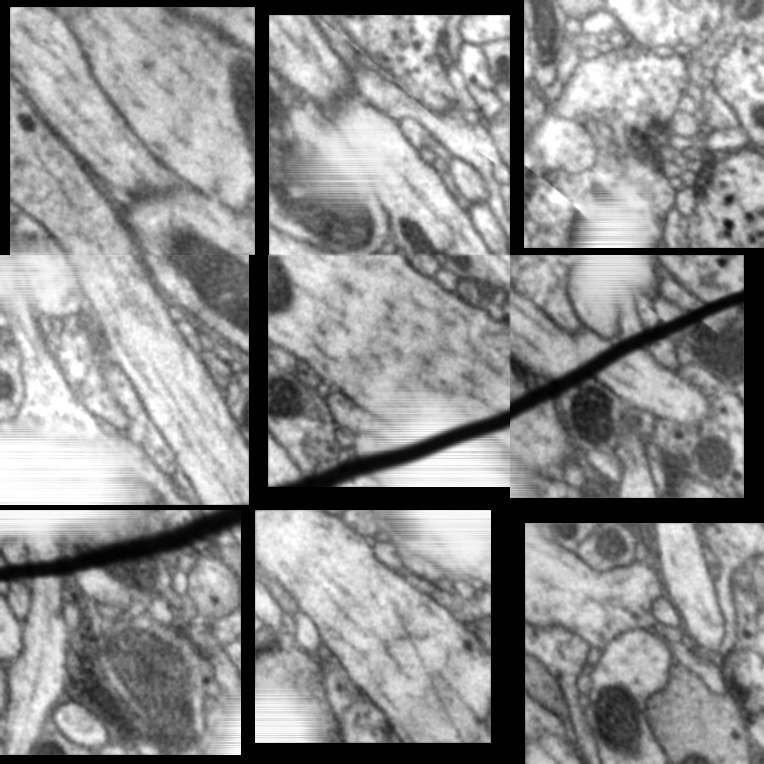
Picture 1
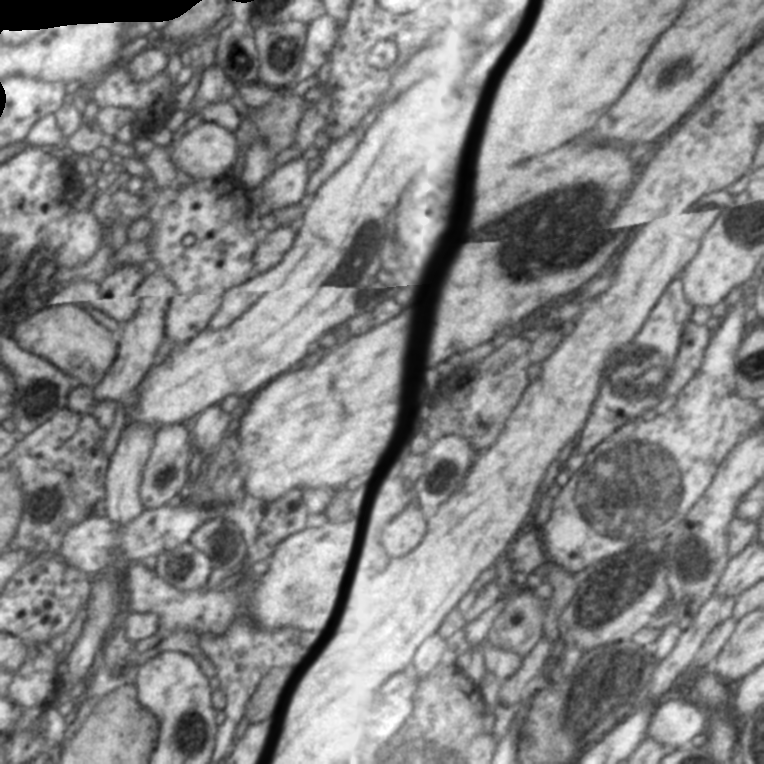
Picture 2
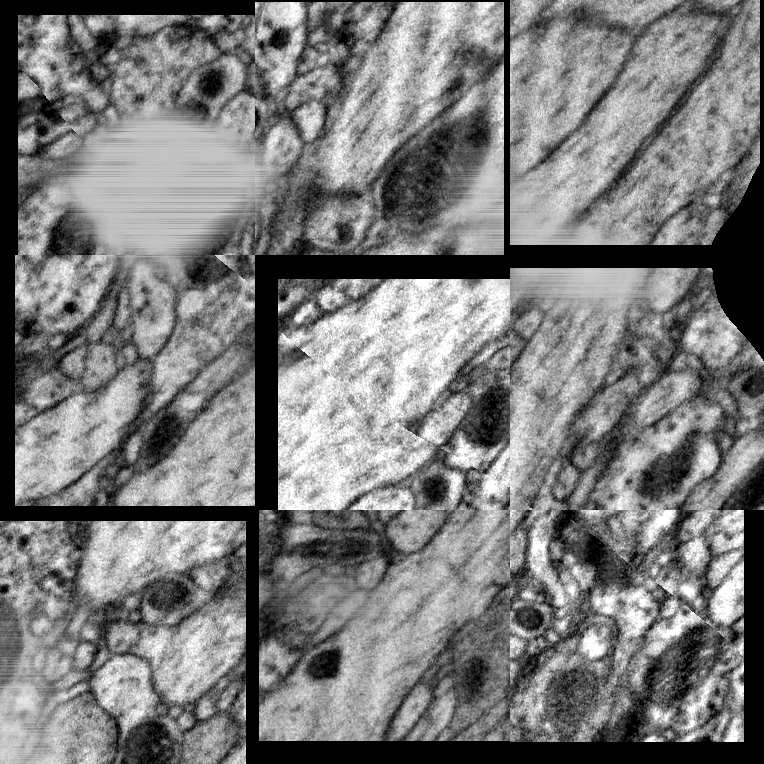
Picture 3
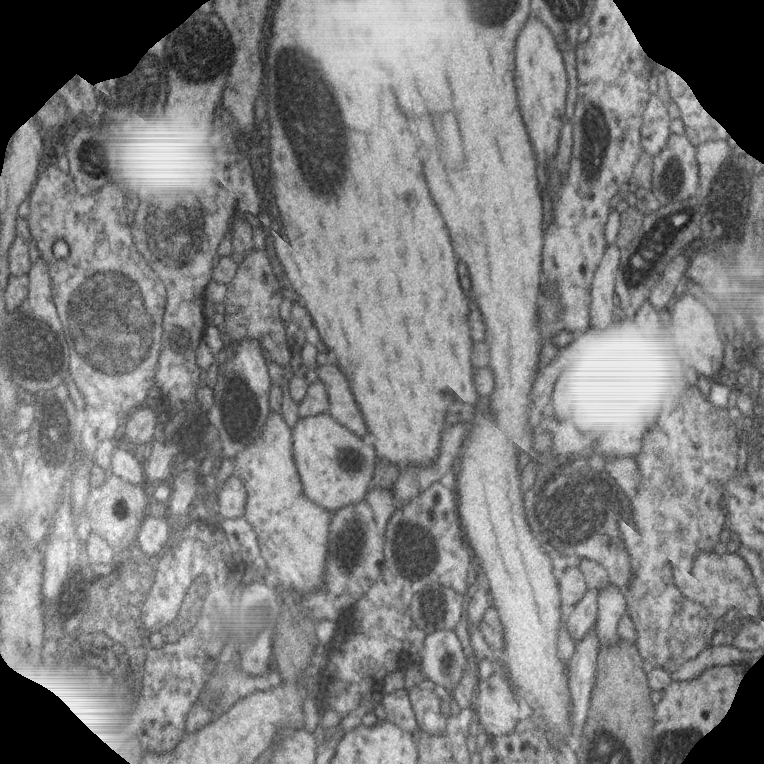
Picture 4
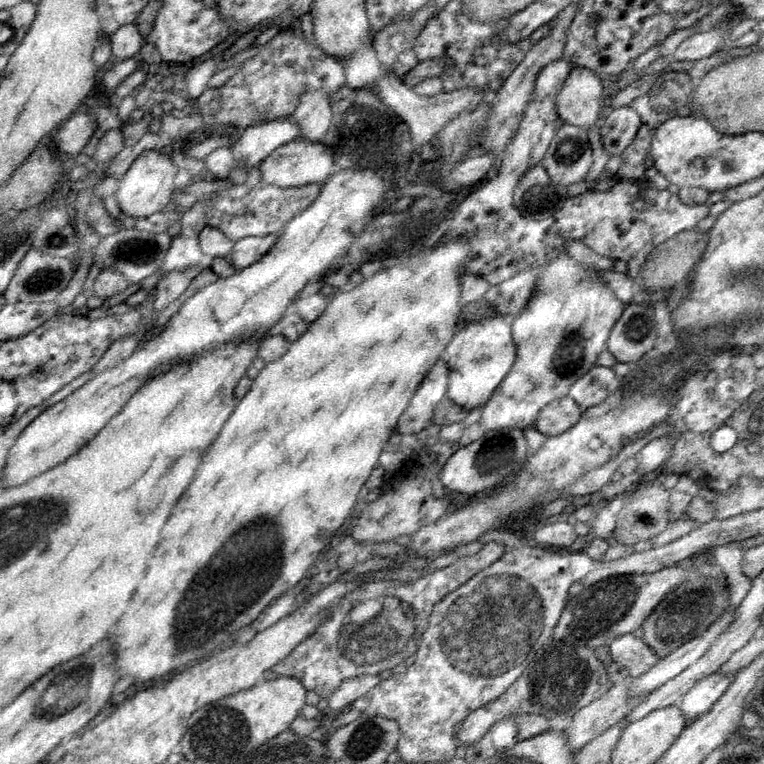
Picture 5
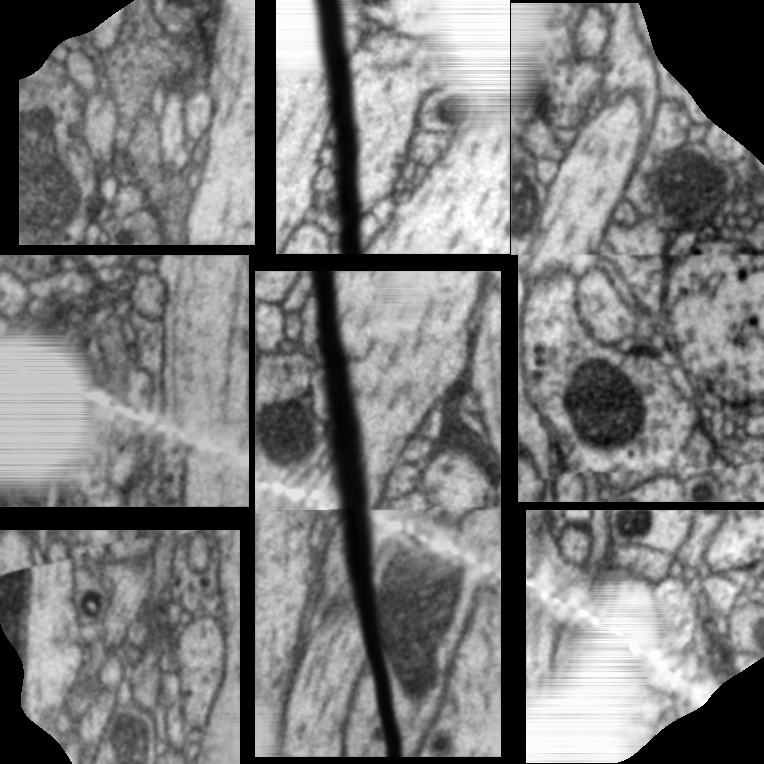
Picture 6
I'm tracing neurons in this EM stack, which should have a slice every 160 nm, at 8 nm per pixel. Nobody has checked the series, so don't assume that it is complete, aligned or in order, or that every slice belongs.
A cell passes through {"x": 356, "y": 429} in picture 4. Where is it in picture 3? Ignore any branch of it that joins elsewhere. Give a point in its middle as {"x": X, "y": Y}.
{"x": 439, "y": 430}

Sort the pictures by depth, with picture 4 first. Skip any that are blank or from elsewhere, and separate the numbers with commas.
4, 5, 2, 1, 6, 3

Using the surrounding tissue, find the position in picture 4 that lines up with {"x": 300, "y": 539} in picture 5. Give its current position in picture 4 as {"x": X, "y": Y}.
{"x": 312, "y": 231}

